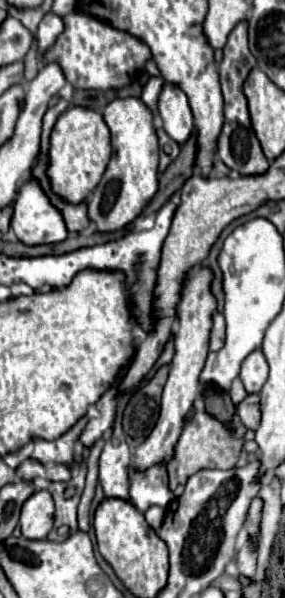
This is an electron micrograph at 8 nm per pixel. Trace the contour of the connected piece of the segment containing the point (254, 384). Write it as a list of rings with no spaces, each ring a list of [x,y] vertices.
[[[252,351],[252,355],[248,355],[248,359],[244,359],[240,379],[248,393],[260,393],[262,385],[268,379],[268,363],[266,363],[262,351]]]

